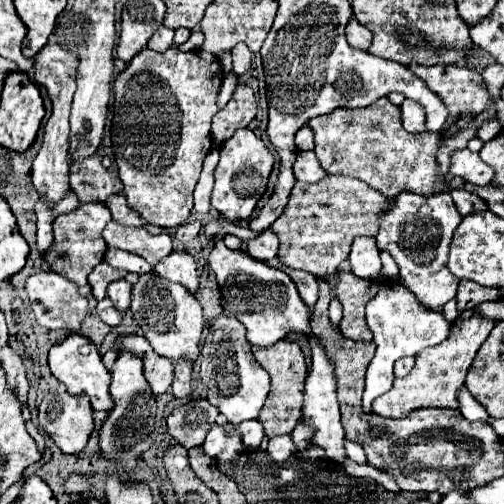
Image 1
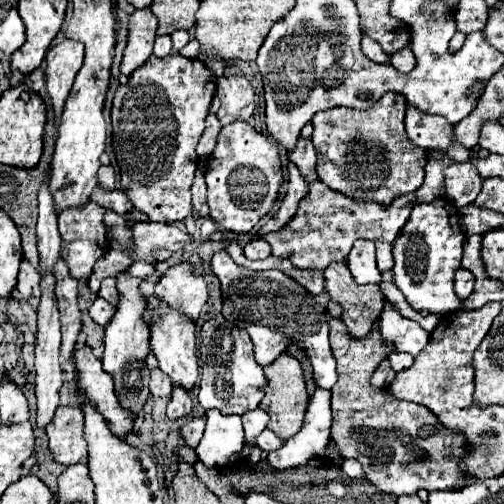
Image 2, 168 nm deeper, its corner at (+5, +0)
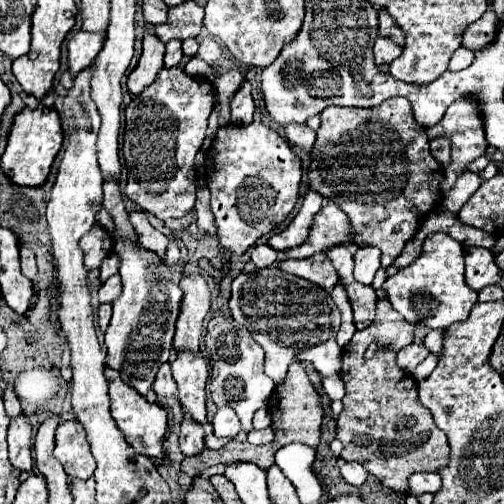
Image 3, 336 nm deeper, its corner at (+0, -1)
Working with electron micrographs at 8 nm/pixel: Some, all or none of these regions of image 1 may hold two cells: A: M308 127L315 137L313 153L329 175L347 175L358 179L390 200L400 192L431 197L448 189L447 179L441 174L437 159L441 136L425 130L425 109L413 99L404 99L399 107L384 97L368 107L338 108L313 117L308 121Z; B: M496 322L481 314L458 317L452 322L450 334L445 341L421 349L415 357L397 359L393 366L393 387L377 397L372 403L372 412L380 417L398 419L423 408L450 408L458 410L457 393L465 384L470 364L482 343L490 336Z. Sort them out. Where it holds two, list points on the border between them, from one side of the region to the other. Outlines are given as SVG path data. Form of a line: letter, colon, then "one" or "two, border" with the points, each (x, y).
A: two, border (399, 107), (401, 123), (407, 130), (410, 132), (424, 130)
B: two, border (415, 357), (411, 369), (404, 376), (395, 378)

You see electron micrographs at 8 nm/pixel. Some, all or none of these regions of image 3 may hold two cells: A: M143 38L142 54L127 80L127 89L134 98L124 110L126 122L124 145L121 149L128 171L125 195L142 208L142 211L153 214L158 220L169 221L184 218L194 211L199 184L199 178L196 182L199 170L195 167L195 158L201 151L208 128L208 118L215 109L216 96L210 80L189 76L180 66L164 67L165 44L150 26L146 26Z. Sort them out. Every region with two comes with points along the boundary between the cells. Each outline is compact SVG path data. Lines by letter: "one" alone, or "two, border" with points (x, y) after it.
A: two, border (163, 66), (157, 72), (154, 81), (134, 95)

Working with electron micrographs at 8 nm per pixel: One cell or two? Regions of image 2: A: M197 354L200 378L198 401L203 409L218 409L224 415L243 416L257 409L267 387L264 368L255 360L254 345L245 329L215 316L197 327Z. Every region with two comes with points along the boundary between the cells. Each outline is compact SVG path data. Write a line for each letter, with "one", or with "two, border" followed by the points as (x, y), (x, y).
A: one

